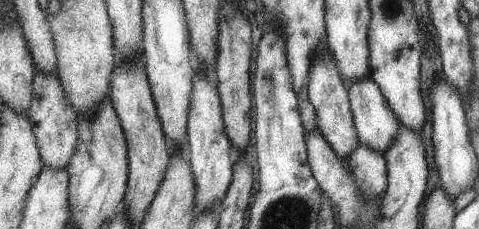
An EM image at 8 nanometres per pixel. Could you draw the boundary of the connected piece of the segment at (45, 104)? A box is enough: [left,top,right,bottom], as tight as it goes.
[25,69,77,169]

